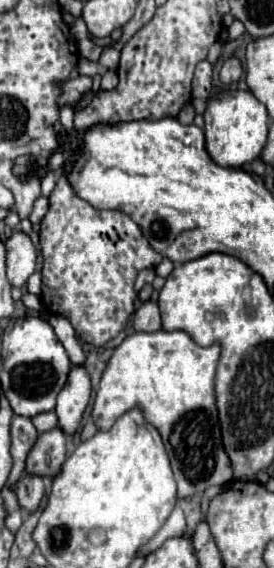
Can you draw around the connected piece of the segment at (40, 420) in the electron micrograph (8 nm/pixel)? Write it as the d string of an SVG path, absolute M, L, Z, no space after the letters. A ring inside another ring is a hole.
M43 412L43 414L37 414L33 418L33 424L35 424L37 432L43 434L43 432L49 432L49 430L53 430L57 426L57 416L53 412Z

